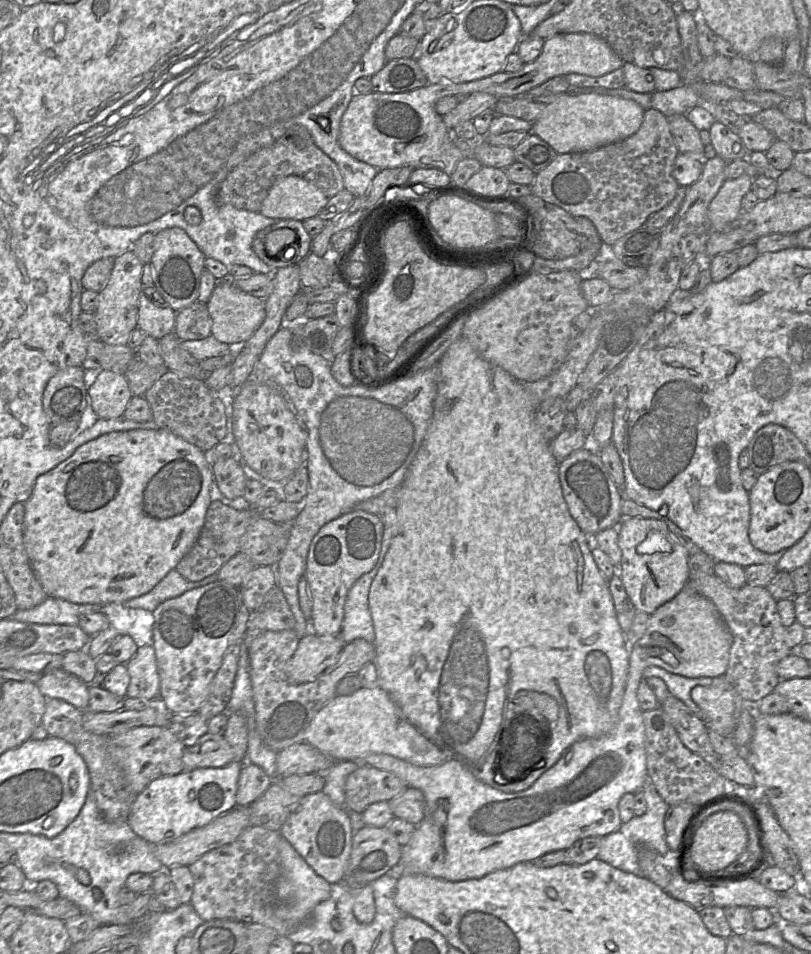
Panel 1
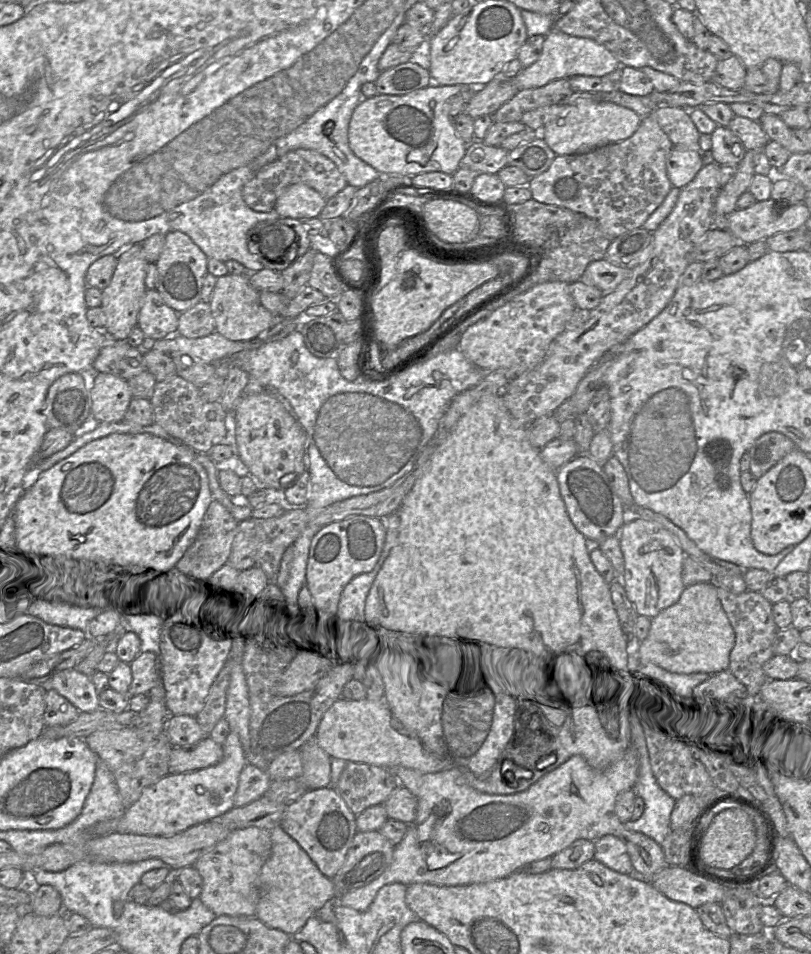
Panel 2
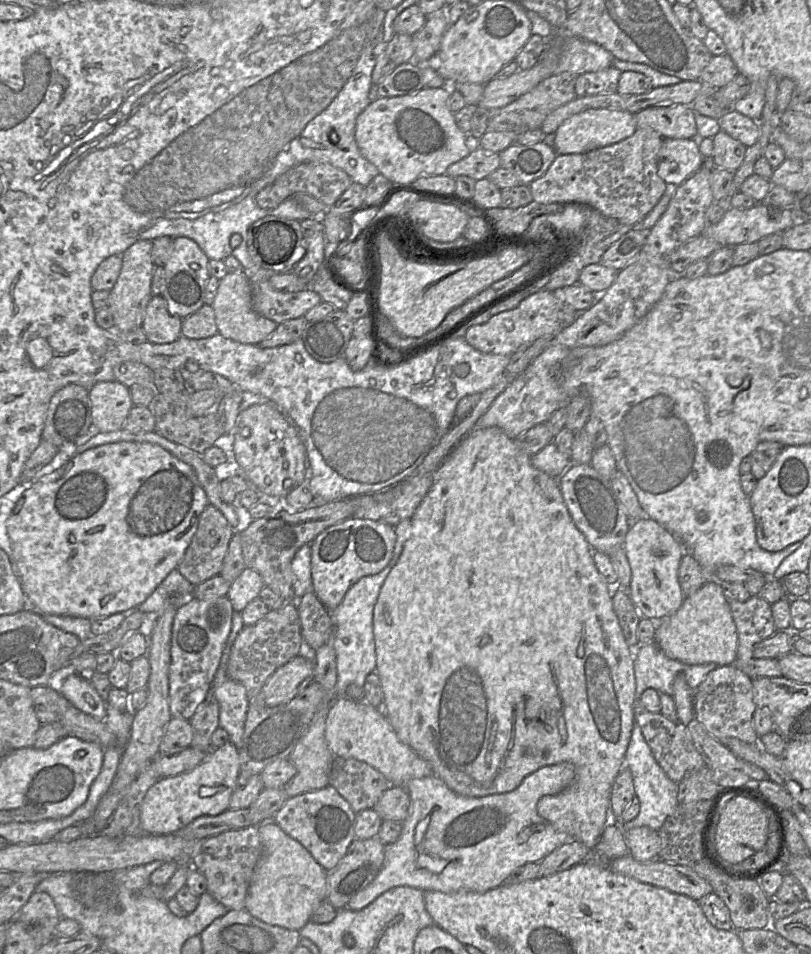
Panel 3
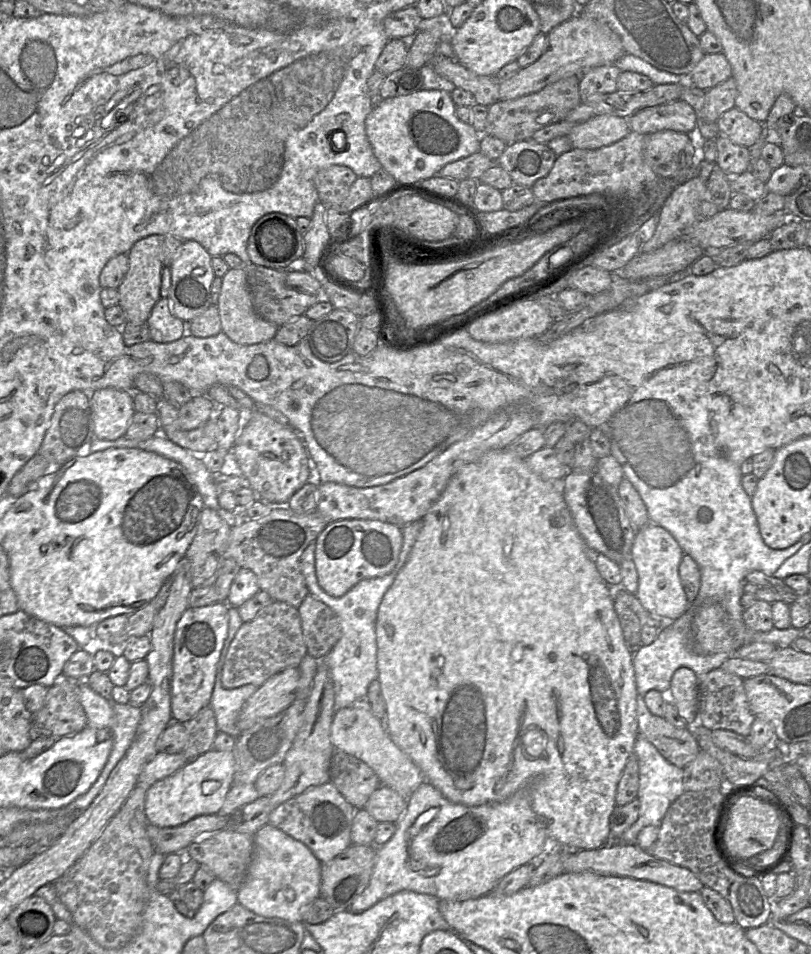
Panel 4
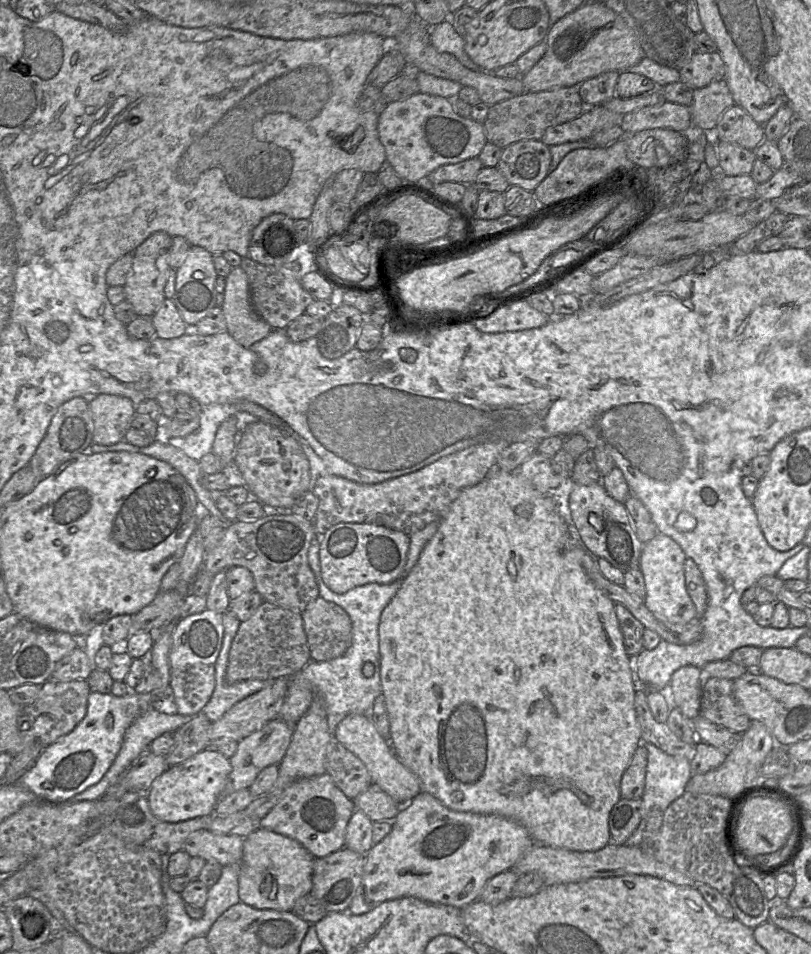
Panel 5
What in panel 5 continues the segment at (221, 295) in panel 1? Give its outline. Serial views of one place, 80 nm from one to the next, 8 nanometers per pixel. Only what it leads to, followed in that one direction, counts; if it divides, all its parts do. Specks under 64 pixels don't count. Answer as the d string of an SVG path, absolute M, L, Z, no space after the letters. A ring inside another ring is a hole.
M232 268L225 282L221 310L226 320L226 332L241 346L250 347L273 329L254 310L248 277L242 268Z

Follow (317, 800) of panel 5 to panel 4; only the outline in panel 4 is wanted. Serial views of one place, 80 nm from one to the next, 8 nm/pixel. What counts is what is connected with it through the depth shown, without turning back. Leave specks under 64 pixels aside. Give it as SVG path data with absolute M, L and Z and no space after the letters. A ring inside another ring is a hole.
M329 781L278 805L270 813L268 823L303 843L320 863L326 863L351 845L350 830L355 811Z

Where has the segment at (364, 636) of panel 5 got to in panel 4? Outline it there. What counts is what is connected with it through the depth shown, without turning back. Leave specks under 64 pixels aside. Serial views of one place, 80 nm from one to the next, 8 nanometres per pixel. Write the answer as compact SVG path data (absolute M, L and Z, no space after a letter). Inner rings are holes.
M422 520L409 523L401 528L403 543L395 567L386 575L359 581L341 597L327 594L318 584L315 569L315 541L303 551L300 559L301 572L305 578L309 594L333 609L340 620L341 637L331 651L319 662L329 670L334 686L335 710L350 707L356 701L366 699L369 684L378 678L376 618L385 592L405 565L412 546L423 526Z

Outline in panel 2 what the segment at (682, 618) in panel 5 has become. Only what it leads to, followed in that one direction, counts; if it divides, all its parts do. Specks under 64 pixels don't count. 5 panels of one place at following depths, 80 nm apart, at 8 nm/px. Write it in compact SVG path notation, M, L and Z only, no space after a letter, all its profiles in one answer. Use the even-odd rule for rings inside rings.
M644 519L624 523L618 538L625 565L620 581L626 596L638 615L652 619L675 604L685 589L682 581L685 553L675 537L661 524Z

